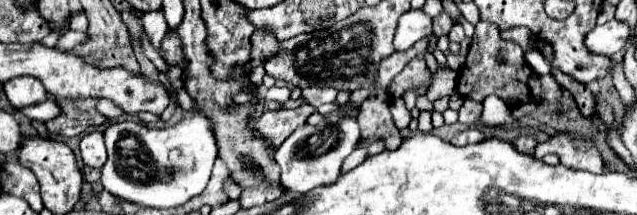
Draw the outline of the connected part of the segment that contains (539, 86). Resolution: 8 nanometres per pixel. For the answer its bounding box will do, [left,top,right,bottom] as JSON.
[457,21,563,107]

